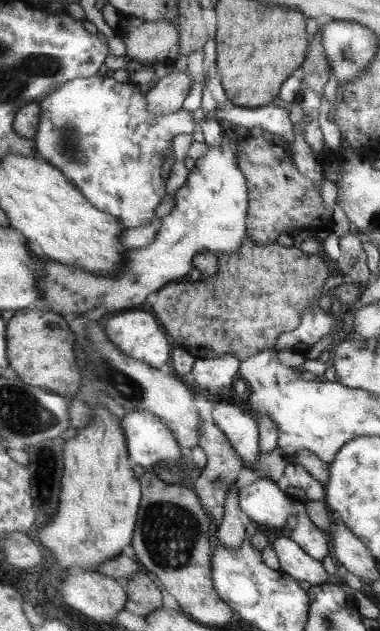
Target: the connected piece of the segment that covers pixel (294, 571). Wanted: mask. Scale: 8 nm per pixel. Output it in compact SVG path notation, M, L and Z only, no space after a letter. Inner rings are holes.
M280 537L269 545L274 550L279 569L299 582L322 585L327 582L327 573L318 559L313 559L293 539Z

